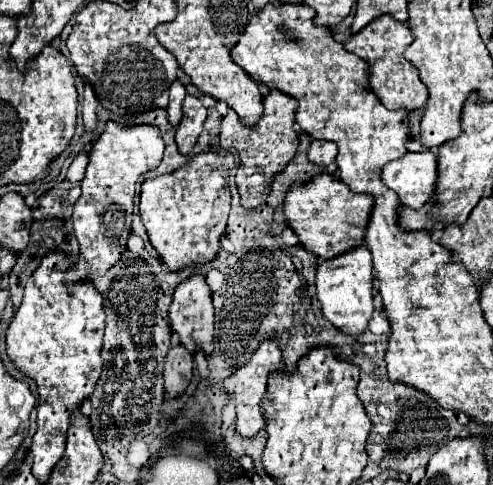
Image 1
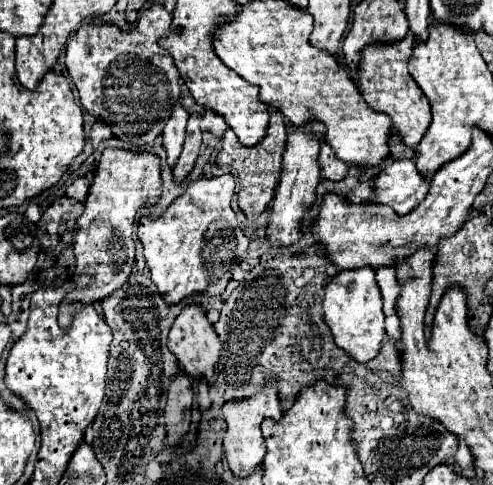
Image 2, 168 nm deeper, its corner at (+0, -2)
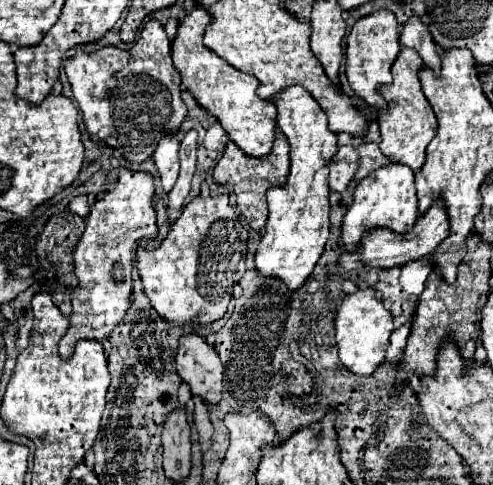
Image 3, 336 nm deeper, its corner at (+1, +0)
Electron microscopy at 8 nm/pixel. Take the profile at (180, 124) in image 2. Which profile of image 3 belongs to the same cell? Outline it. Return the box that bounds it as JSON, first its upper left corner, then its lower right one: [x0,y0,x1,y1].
[153,134,179,192]

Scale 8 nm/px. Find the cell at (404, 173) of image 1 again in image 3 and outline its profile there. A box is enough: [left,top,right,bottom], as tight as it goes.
[341,164,417,252]

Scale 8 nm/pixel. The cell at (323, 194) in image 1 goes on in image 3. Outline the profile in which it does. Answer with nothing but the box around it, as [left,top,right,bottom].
[357,204,449,268]

